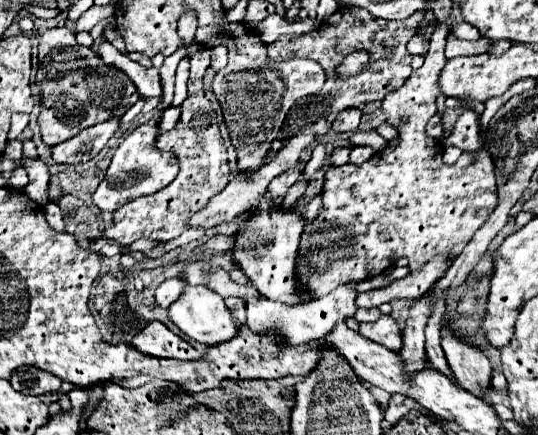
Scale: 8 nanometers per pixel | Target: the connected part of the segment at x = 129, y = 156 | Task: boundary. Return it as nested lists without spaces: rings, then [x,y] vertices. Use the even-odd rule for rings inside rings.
[[[156,113],[150,121],[138,125],[116,149],[110,161],[110,167],[106,171],[106,177],[102,179],[102,183],[98,185],[98,189],[92,195],[92,203],[102,209],[102,211],[114,211],[116,205],[134,199],[134,197],[142,197],[142,195],[152,195],[156,191],[160,191],[162,187],[166,187],[174,177],[176,177],[176,157],[172,153],[160,153],[154,147],[154,141],[158,137],[158,121],[160,121],[160,113]]]

